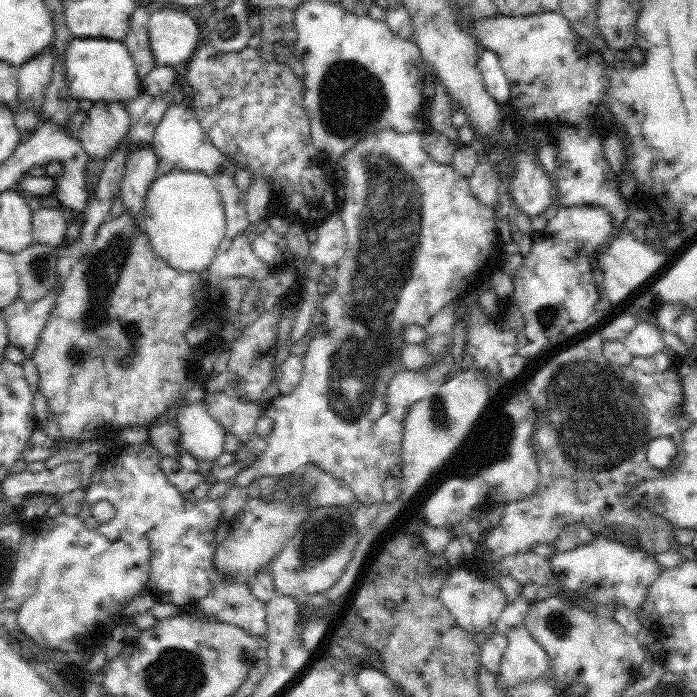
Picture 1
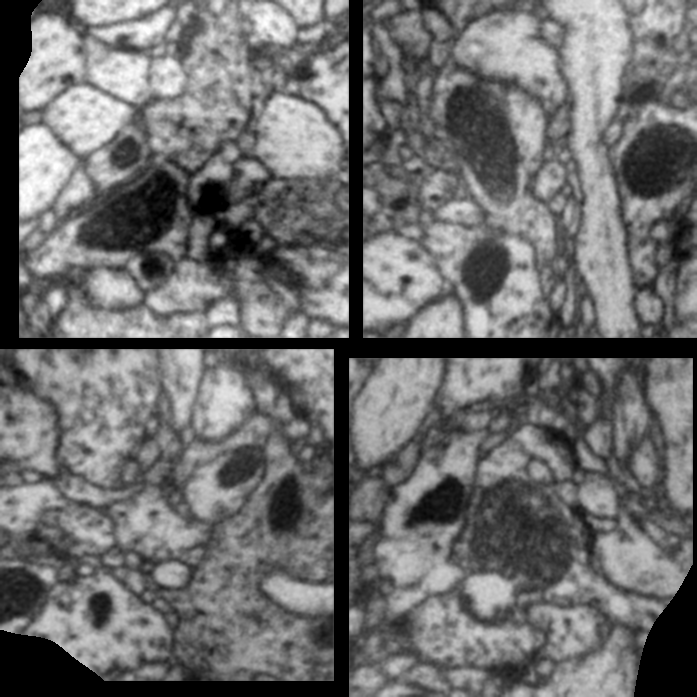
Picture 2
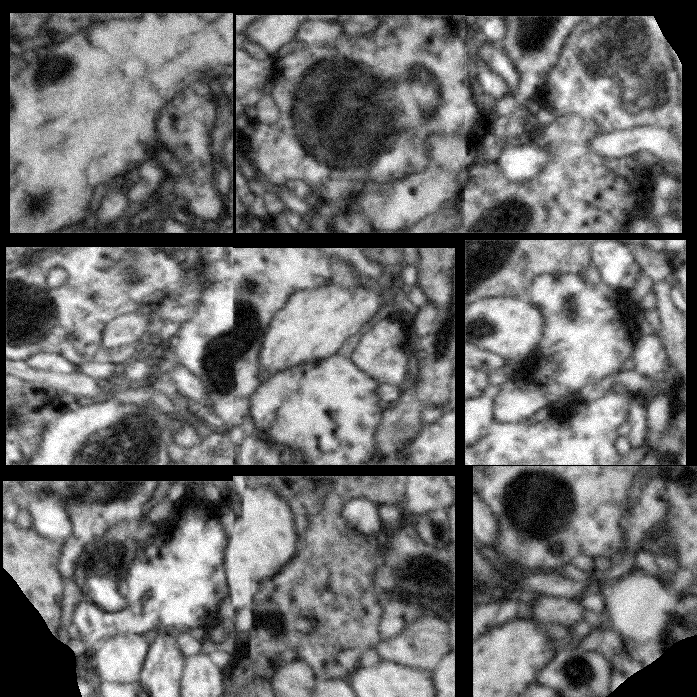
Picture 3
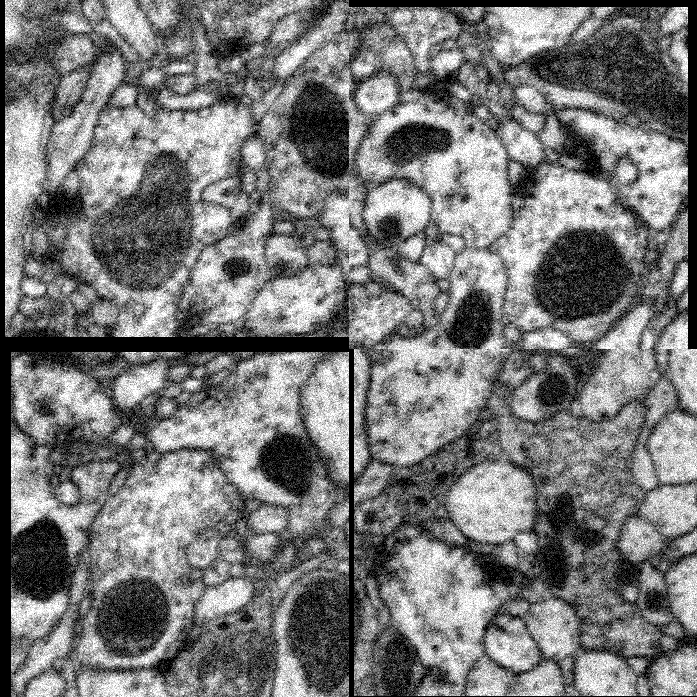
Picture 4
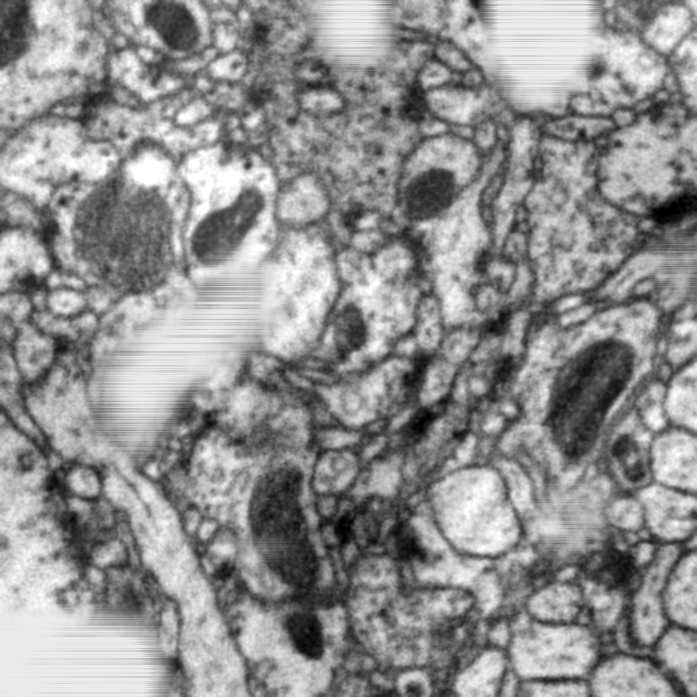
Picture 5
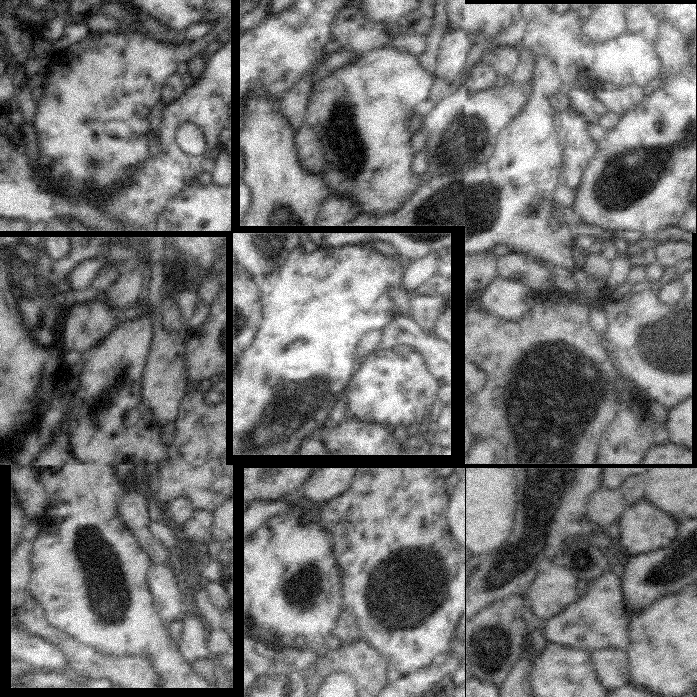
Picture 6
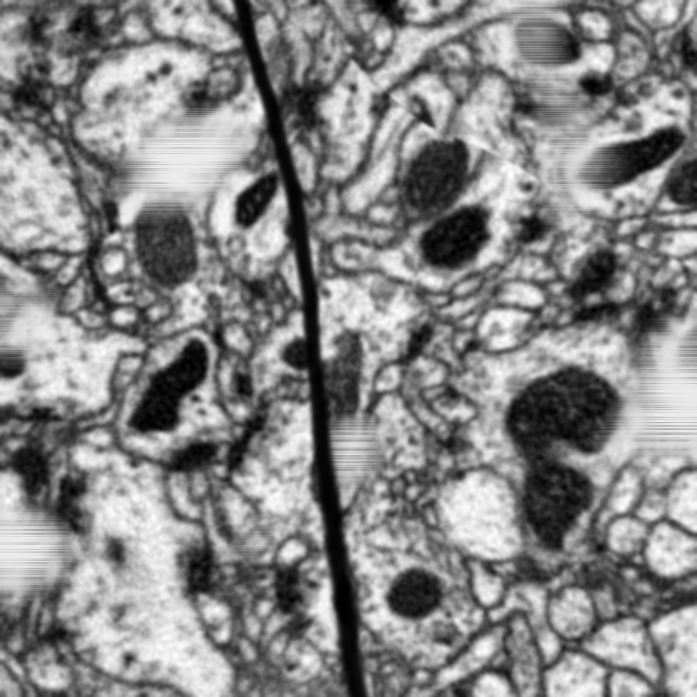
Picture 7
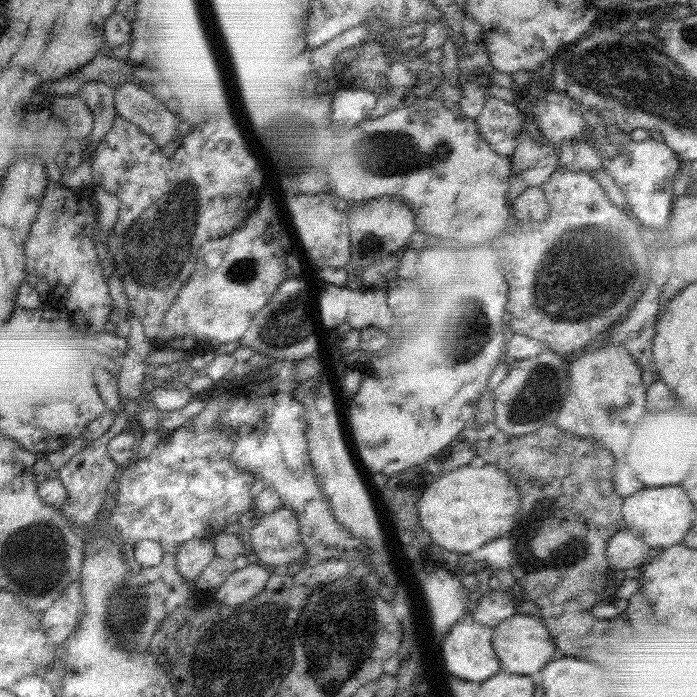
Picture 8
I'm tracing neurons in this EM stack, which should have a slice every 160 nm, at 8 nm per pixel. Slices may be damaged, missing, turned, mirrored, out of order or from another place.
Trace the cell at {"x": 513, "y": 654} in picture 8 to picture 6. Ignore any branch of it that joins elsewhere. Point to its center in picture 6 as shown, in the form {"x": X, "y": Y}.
{"x": 552, "y": 592}

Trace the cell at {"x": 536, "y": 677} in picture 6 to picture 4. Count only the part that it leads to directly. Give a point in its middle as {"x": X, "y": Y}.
{"x": 507, "y": 640}

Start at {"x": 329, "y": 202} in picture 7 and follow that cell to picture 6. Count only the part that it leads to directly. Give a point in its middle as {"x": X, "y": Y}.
{"x": 336, "y": 211}

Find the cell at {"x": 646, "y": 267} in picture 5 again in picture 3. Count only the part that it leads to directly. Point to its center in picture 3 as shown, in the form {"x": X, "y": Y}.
{"x": 481, "y": 525}

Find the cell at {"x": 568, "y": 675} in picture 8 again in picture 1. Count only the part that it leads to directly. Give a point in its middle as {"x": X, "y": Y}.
{"x": 10, "y": 18}

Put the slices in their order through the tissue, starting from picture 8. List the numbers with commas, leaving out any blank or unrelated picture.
8, 4, 3, 2, 5, 1, 7, 6

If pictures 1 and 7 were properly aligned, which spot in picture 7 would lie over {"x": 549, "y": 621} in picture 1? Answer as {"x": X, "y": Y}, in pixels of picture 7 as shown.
{"x": 219, "y": 35}

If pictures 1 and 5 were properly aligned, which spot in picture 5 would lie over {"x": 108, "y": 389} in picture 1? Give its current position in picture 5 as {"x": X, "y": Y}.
{"x": 580, "y": 347}

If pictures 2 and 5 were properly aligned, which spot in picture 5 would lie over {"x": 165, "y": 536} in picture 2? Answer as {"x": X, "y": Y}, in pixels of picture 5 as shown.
{"x": 462, "y": 114}

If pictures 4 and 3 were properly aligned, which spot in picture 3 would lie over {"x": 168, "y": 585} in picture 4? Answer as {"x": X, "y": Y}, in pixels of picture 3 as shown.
{"x": 58, "y": 330}

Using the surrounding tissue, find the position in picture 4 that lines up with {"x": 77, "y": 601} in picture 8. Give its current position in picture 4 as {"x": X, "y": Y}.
{"x": 82, "y": 606}

